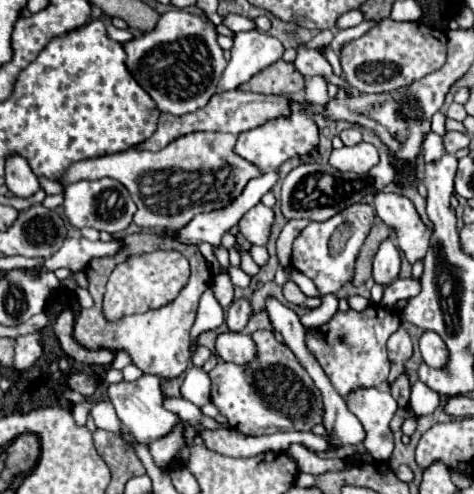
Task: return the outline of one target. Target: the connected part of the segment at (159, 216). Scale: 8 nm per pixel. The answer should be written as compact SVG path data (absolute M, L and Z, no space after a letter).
M193 132L173 140L157 152L131 148L97 160L81 160L69 166L63 186L109 176L121 182L137 204L137 212L133 216L137 226L177 232L187 226L193 216L231 204L241 194L241 188L245 188L253 176L261 174L255 164L249 164L233 152L235 140L235 136L225 132Z

